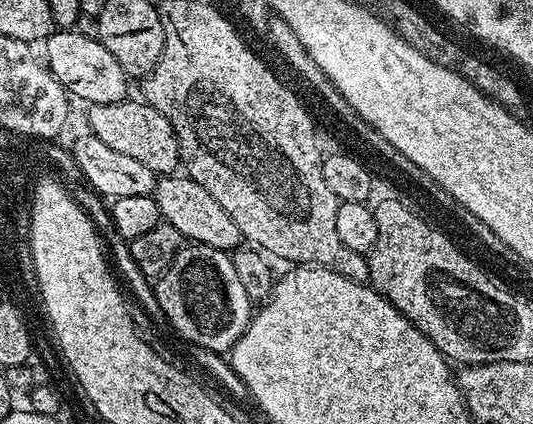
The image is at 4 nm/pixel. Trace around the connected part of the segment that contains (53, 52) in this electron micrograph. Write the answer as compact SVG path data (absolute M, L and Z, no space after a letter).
M57 29L48 35L43 43L48 53L46 65L54 77L59 80L64 89L73 99L81 98L84 104L110 104L123 102L129 97L129 75L122 68L112 53L100 43L99 38L91 38L77 34L75 29Z

